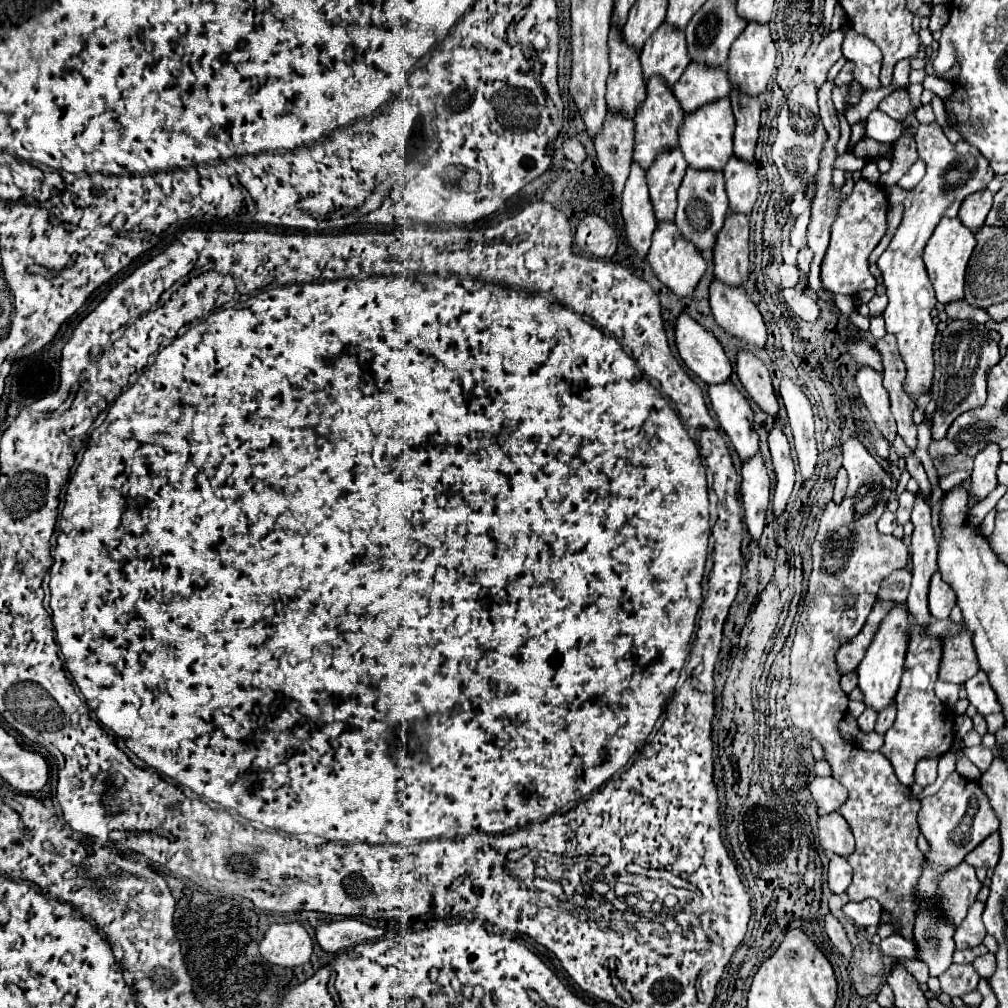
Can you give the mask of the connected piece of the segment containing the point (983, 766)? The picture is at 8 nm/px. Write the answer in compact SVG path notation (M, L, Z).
M978 745L978 747L964 747L962 753L964 753L964 757L970 759L970 761L980 769L980 771L986 771L986 769L990 767L992 759L994 759L992 751L986 749L984 745Z

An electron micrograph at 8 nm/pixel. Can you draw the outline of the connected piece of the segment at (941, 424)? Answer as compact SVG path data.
M950 321L940 339L940 395L932 415L932 439L944 439L952 421L964 411L982 407L986 401L986 369L1000 361L998 343L990 339L984 325L970 321Z

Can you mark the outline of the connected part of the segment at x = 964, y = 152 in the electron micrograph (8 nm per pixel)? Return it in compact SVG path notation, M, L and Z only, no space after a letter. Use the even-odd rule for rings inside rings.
M938 123L920 125L914 139L918 145L918 155L926 163L926 175L914 189L898 189L898 185L888 189L890 201L904 205L904 217L888 249L878 259L878 269L884 275L886 295L890 299L884 311L886 331L896 335L900 355L908 369L904 389L912 395L912 399L918 399L918 395L932 385L932 341L936 337L936 325L932 323L930 315L932 307L936 305L936 297L928 281L928 273L924 269L922 249L938 221L942 217L956 217L964 197L968 197L974 191L986 189L996 173L990 169L986 157L972 145L966 145L966 141L958 141L956 145L950 143ZM952 173L954 179L950 179Z

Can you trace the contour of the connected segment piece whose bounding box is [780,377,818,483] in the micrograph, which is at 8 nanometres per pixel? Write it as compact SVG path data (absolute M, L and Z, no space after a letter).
M790 379L780 381L780 397L788 411L788 423L794 433L794 449L800 465L804 483L812 479L818 463L818 449L814 439L814 415L808 397L802 387L794 385Z

